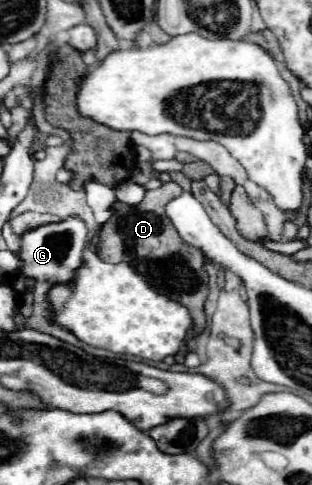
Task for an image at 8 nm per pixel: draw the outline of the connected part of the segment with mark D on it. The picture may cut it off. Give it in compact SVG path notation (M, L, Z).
M168 181L154 191L146 191L144 199L136 207L132 205L128 207L126 203L116 201L112 207L112 217L102 225L98 233L98 249L100 249L98 255L102 257L102 261L108 261L108 263L126 261L126 263L136 263L132 267L136 267L138 271L148 271L152 285L160 293L188 307L194 319L194 335L198 335L204 329L202 305L208 293L208 287L206 287L208 277L206 277L206 271L202 269L206 259L198 249L194 249L192 245L186 245L178 237L178 231L174 229L172 221L164 215L166 201L176 197L178 193L182 193L182 189L176 183Z

